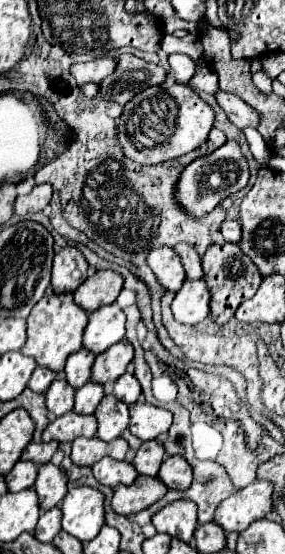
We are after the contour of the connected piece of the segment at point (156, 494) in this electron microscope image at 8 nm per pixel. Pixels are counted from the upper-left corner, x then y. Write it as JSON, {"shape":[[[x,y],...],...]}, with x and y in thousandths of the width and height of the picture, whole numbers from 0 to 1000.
{"shape":[[[488,857],[467,875],[404,879],[389,915],[396,915],[404,926],[453,933],[453,930],[474,930],[474,926],[530,915],[579,890],[586,890],[586,879],[565,875],[565,868],[551,861]]]}

